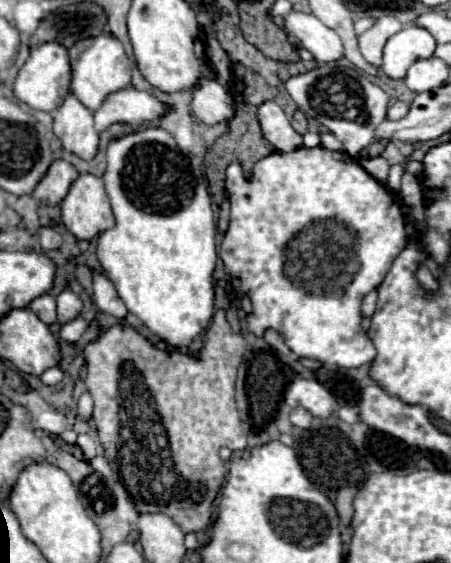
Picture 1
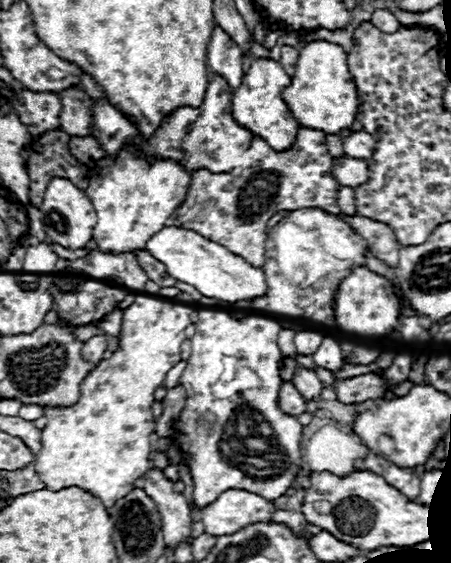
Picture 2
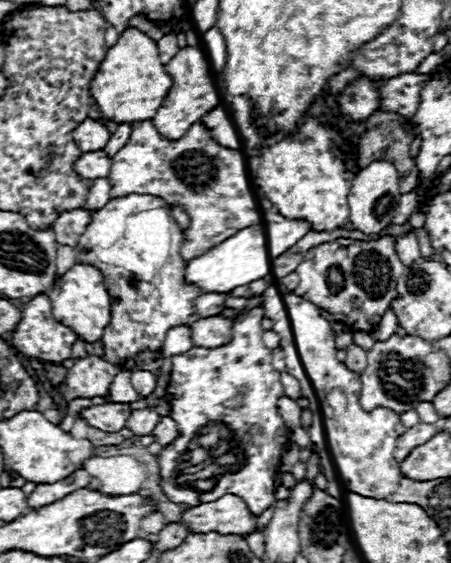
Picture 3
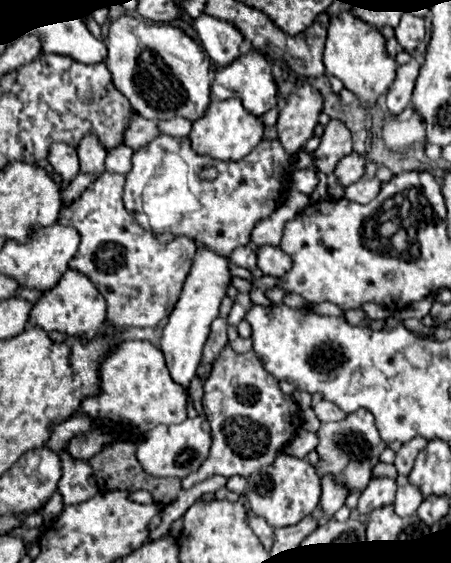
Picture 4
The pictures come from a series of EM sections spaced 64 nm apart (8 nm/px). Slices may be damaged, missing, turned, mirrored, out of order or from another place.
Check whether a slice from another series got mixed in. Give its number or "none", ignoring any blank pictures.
1

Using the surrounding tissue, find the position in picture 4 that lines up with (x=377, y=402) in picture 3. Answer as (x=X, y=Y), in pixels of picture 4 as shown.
(x=370, y=426)

